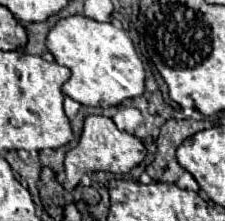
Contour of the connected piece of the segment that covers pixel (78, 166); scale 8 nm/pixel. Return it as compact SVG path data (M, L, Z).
M88 116L84 120L84 130L82 130L78 146L72 148L66 154L66 160L64 160L64 168L66 168L64 188L74 190L80 184L84 174L98 172L98 170L114 172L114 174L126 174L128 170L138 166L144 160L144 156L146 156L146 148L136 136L118 130L114 126L114 122L106 116Z

